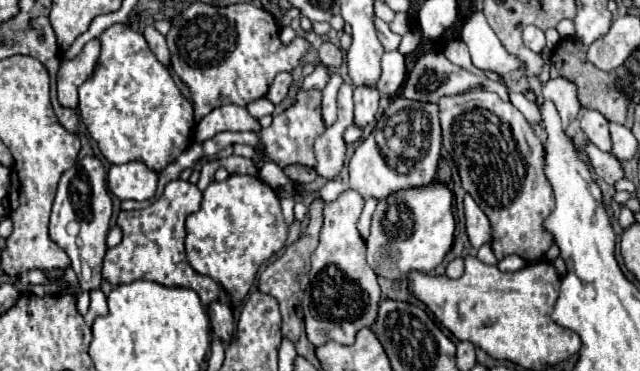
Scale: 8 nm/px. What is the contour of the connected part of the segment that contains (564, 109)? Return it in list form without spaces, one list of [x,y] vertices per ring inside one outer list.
[[[562,76],[550,78],[542,88],[542,96],[556,104],[564,128],[568,128],[568,124],[578,116],[578,112],[582,108],[580,100],[578,100],[578,86]]]

